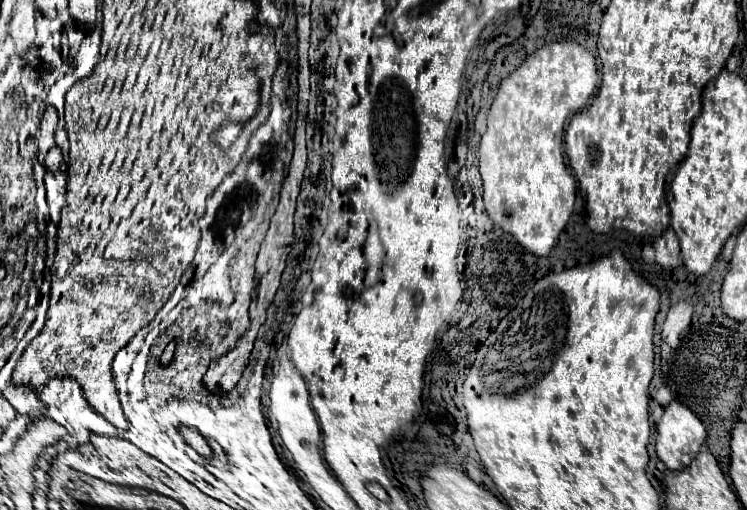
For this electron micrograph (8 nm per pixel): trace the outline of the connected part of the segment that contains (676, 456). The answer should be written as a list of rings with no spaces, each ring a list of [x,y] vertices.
[[[672,400],[662,414],[656,436],[656,456],[668,470],[682,470],[700,452],[706,430],[700,418],[684,404]]]

